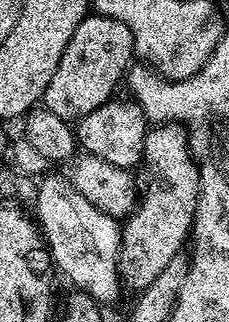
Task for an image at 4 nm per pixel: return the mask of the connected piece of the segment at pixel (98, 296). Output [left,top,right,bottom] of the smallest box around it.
[35,174,123,304]

